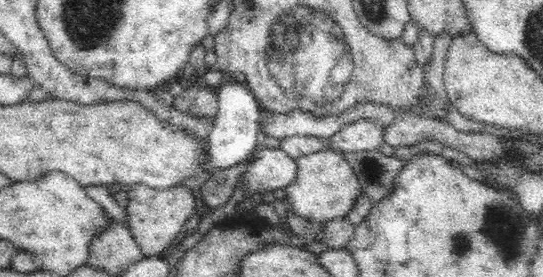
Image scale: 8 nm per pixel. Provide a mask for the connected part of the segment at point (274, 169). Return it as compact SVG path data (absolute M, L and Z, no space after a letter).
M257 145L248 158L251 160L247 162L247 168L240 176L241 182L246 184L245 194L247 196L255 192L273 192L279 188L286 188L296 179L296 159L289 156L284 150Z

